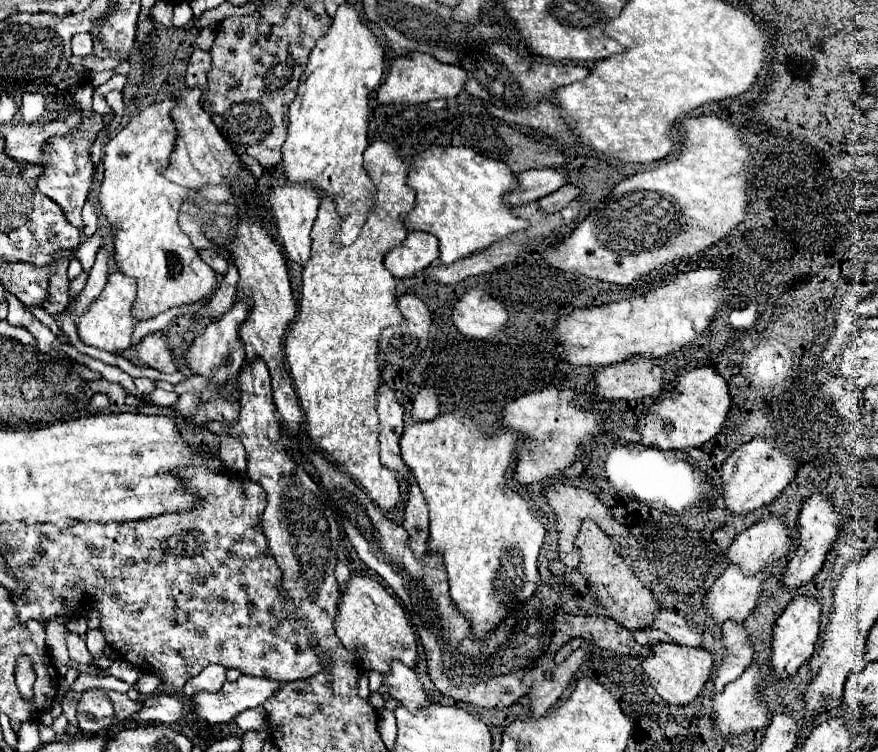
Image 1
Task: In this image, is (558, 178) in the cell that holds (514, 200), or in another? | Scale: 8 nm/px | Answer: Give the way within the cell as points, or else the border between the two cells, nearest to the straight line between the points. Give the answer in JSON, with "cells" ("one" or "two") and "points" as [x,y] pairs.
{"cells":"one","points":[[536,192]]}

